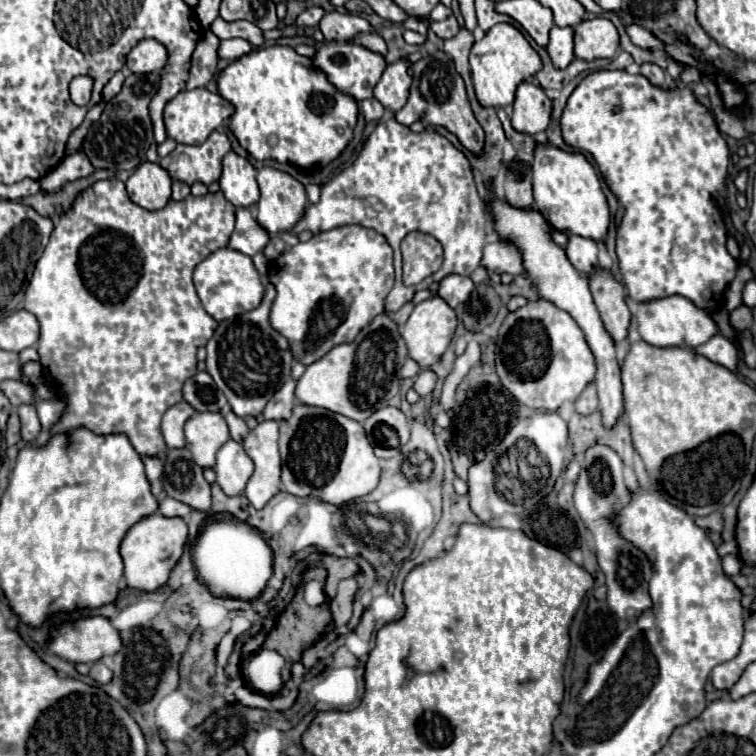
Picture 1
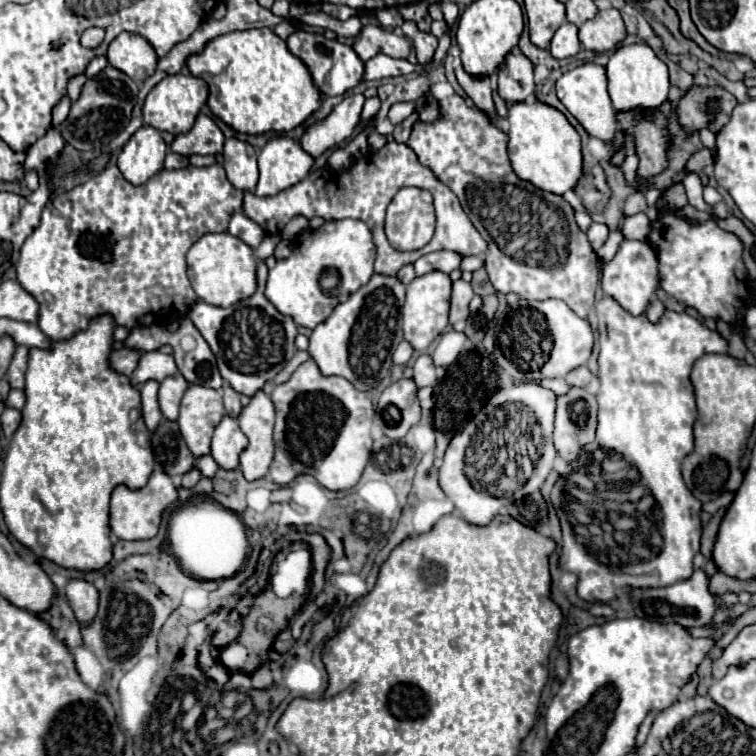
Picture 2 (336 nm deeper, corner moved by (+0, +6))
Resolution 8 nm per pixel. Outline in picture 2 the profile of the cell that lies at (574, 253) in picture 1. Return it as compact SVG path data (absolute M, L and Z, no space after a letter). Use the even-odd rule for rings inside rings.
M593 222L593 224L589 226L587 236L589 236L589 242L591 242L593 250L599 250L599 248L605 244L607 234L609 234L609 228L607 228L605 224L595 224L595 222Z

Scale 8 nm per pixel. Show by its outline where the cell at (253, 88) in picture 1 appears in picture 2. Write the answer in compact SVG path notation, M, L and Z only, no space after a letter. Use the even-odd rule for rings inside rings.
M251 28L221 34L205 44L205 48L187 58L187 68L193 76L199 76L209 86L207 106L227 126L243 134L265 134L265 132L289 132L303 124L321 104L319 92L309 78L309 70L299 58L287 50L287 44L271 28Z

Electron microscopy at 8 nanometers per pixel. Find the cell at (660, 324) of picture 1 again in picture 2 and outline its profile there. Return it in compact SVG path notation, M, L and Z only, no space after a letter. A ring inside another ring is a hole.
M623 240L619 244L619 250L613 256L613 260L609 260L609 262L605 262L601 266L601 288L603 288L603 294L615 298L633 316L639 316L639 314L643 314L647 310L657 284L659 284L657 256L655 256L655 250L647 242Z

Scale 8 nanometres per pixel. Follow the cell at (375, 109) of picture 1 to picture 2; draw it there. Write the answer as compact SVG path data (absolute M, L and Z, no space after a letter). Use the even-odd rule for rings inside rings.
M363 94L345 96L331 110L331 114L327 118L307 126L303 132L303 142L301 142L303 150L307 154L311 154L313 158L317 158L327 148L337 146L337 144L345 142L347 138L351 138L359 124L359 114L361 114L363 102L365 102Z

